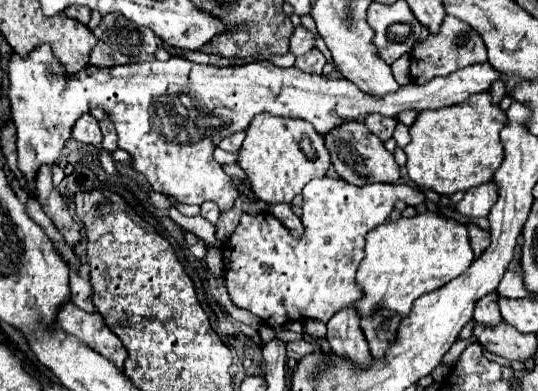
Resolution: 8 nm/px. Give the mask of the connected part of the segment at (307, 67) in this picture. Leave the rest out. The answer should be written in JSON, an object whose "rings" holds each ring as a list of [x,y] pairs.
{"rings":[[[313,50],[313,52],[309,52],[309,54],[305,54],[305,56],[299,56],[299,58],[295,60],[295,68],[303,70],[303,72],[321,74],[323,66],[325,66],[325,58],[323,58],[323,54],[321,54],[319,50]]]}

